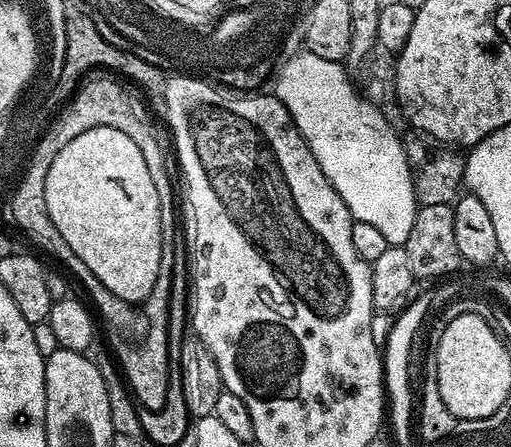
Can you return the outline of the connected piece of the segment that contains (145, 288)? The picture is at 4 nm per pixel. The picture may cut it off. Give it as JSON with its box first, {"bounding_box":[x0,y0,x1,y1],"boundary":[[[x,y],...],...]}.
{"bounding_box":[45,127,165,304],"boundary":[[[98,127],[89,129],[69,141],[53,157],[45,177],[45,205],[57,233],[65,237],[69,249],[93,269],[97,281],[117,298],[132,304],[142,304],[153,292],[158,265],[165,258],[163,251],[163,222],[165,216],[157,201],[157,185],[149,177],[149,165],[141,157],[141,149],[121,129]]]}

